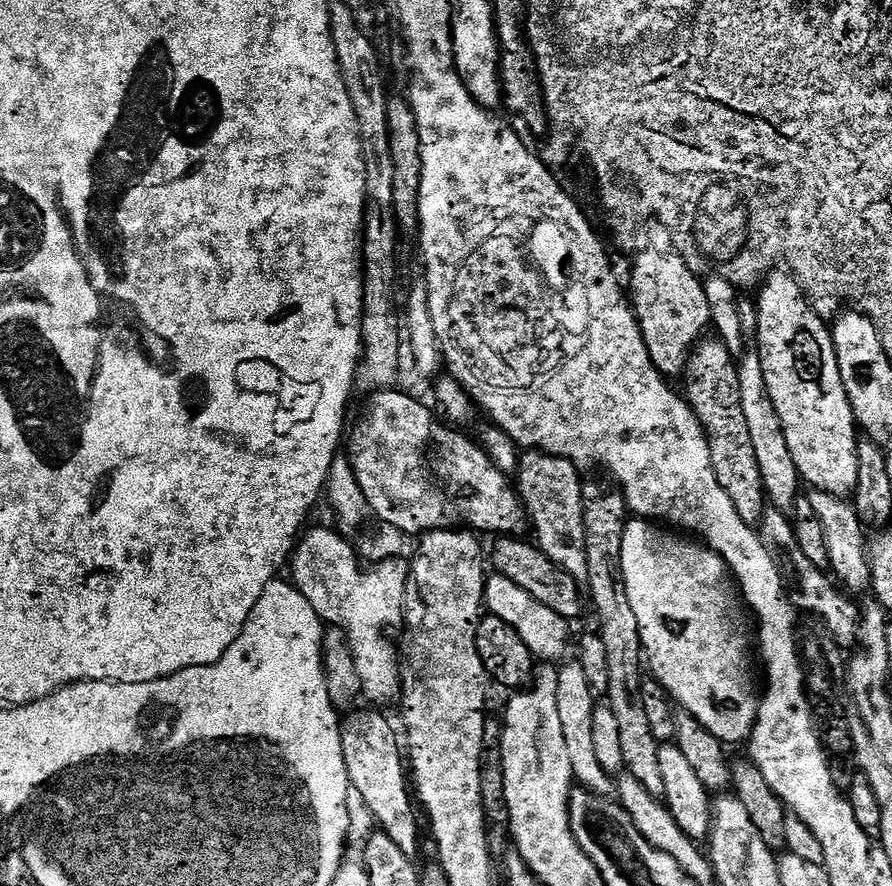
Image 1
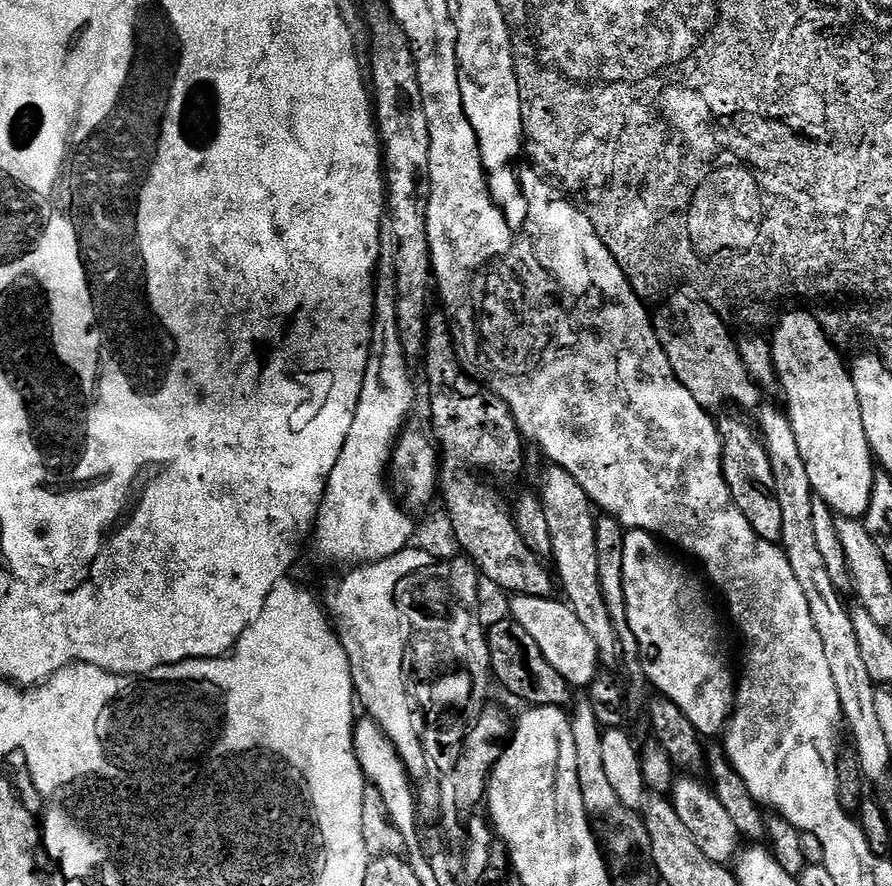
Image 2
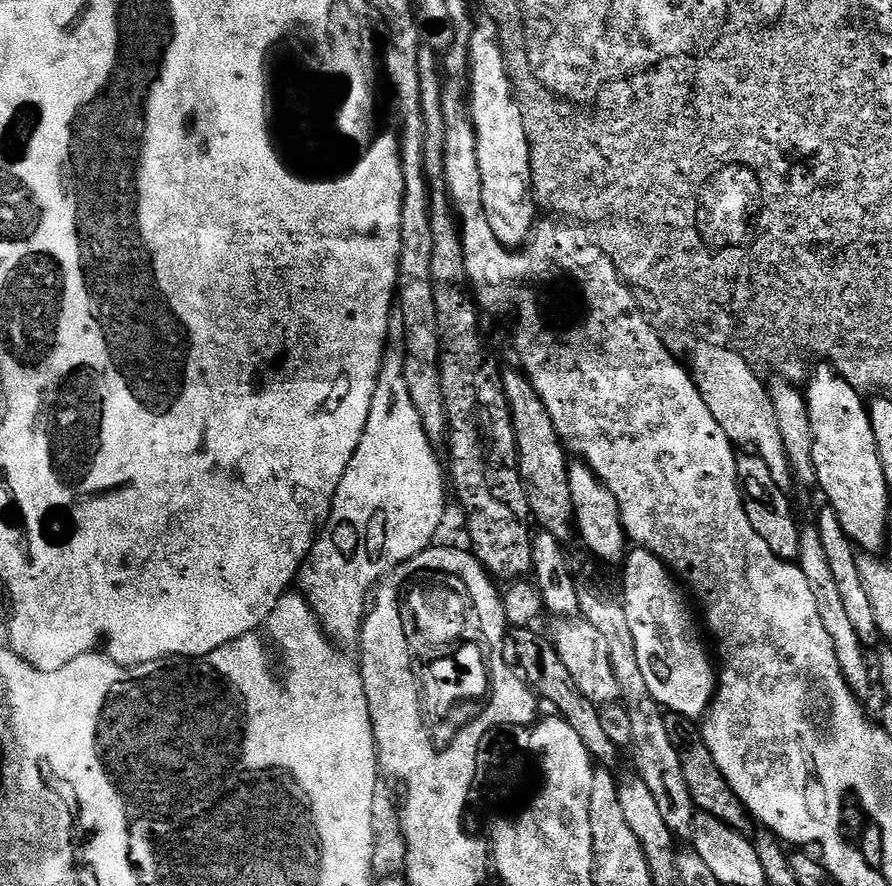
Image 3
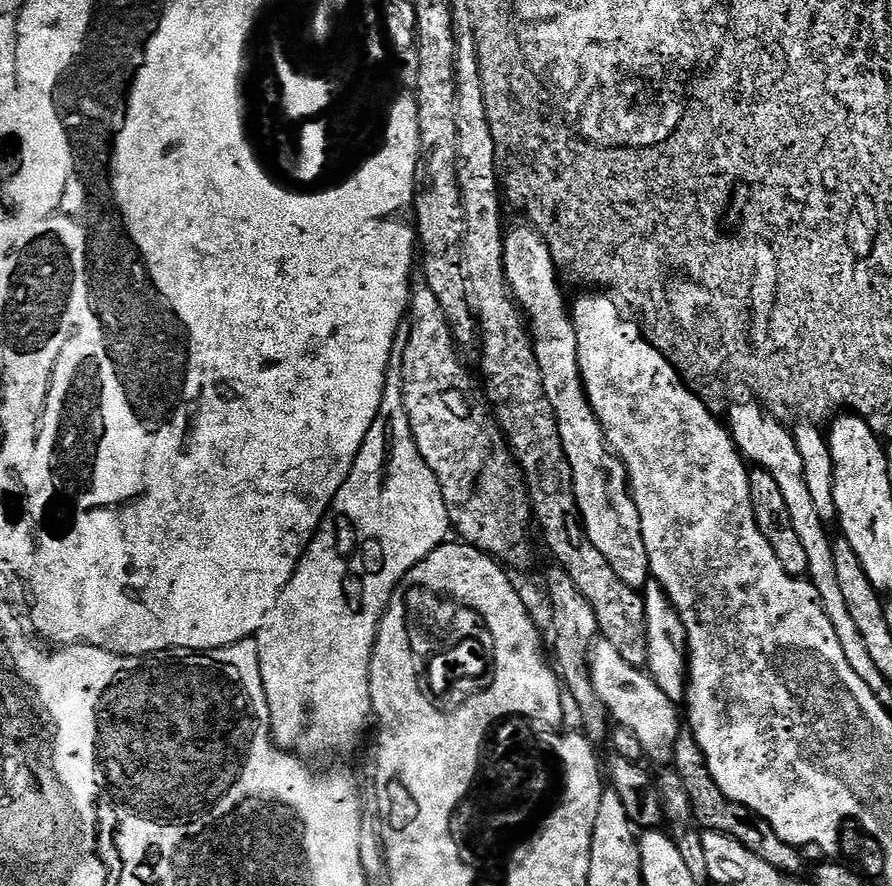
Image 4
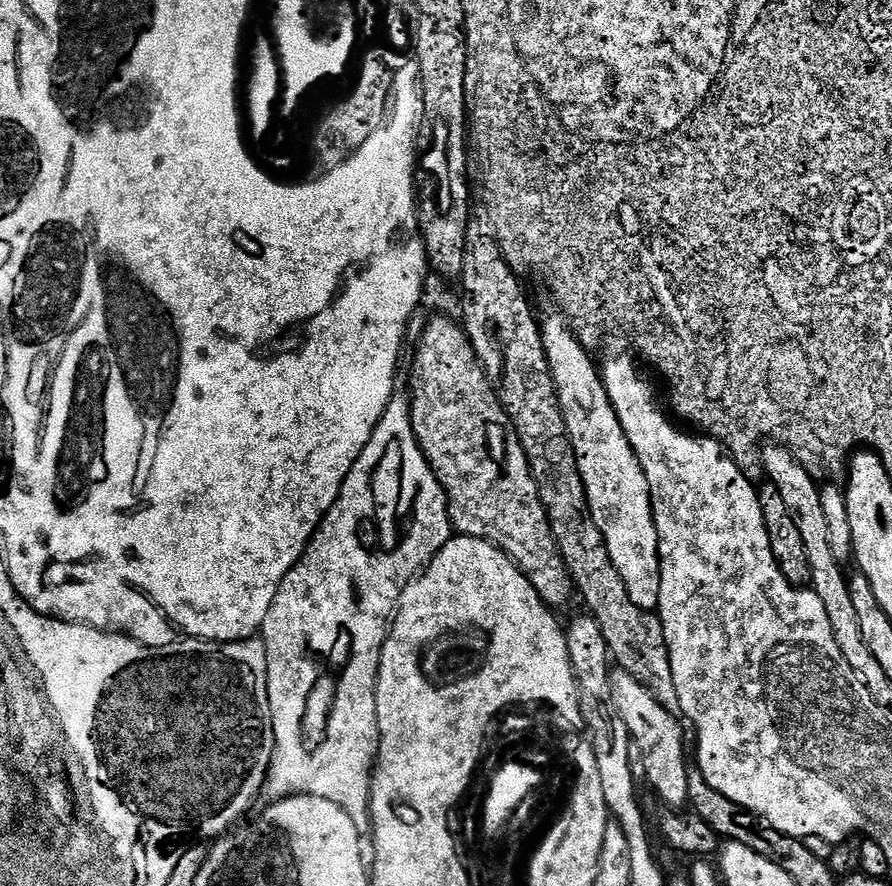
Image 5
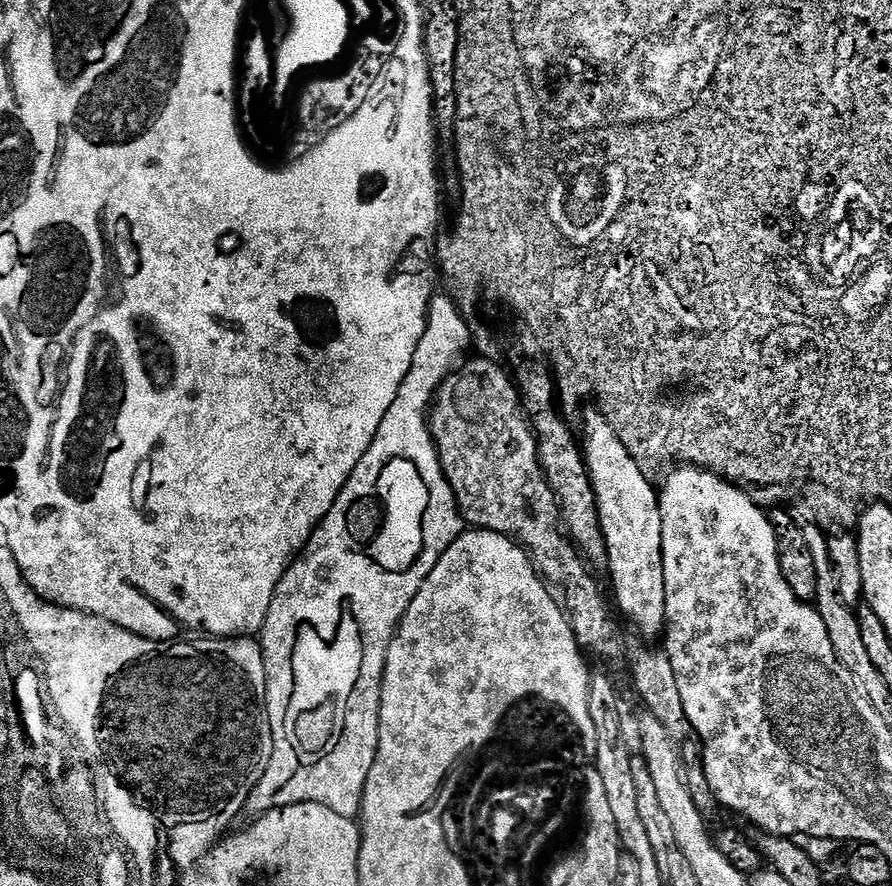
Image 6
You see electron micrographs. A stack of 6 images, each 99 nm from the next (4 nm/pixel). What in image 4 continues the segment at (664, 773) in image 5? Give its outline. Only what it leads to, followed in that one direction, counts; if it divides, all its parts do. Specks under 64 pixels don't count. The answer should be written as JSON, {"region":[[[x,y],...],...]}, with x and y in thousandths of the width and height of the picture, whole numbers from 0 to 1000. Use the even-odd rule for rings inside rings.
{"region":[[[668,722],[661,733],[659,747],[665,779],[685,812],[688,810],[688,815],[698,822],[707,822],[726,858],[752,861],[757,835],[765,823],[757,791],[747,788],[728,760],[702,747],[683,722]]]}

